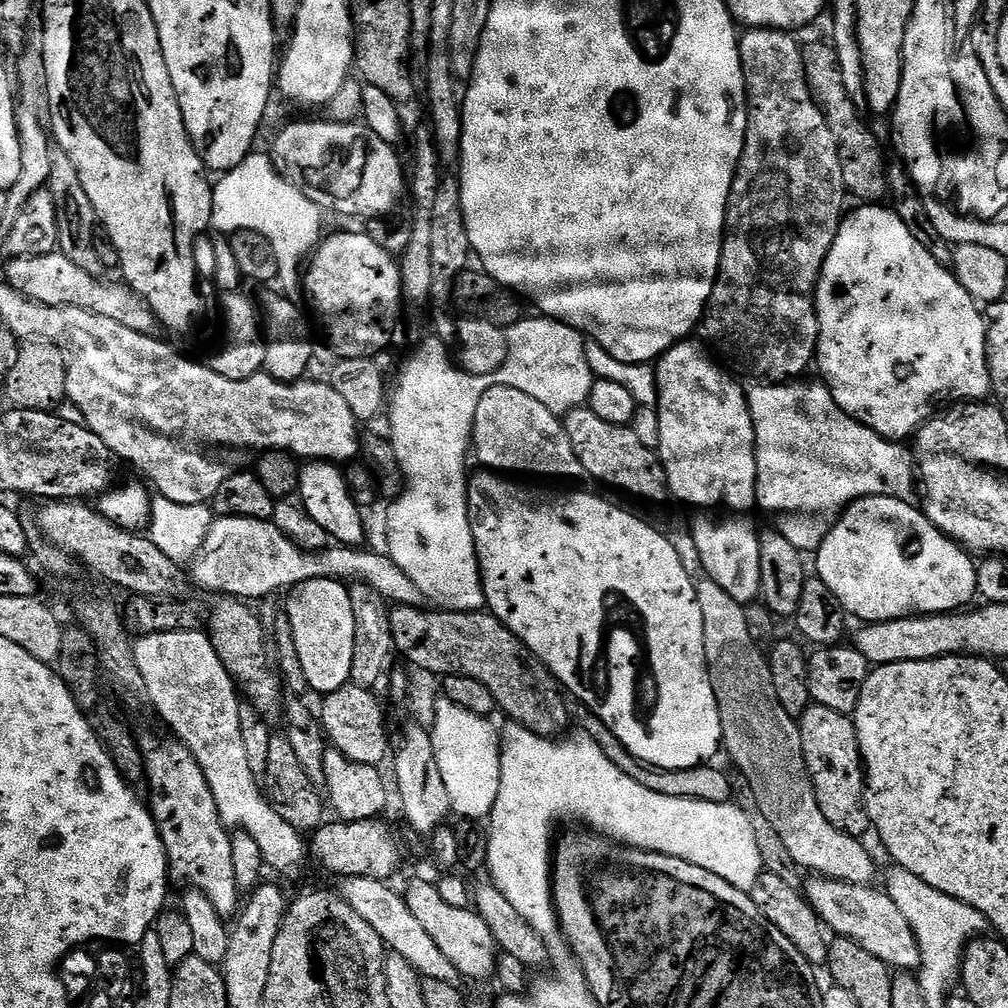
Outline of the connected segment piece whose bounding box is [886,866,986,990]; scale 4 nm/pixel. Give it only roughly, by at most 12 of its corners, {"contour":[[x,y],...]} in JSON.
{"contour":[[895,866],[886,885],[920,946],[920,987],[957,987],[986,928],[966,902]]}

